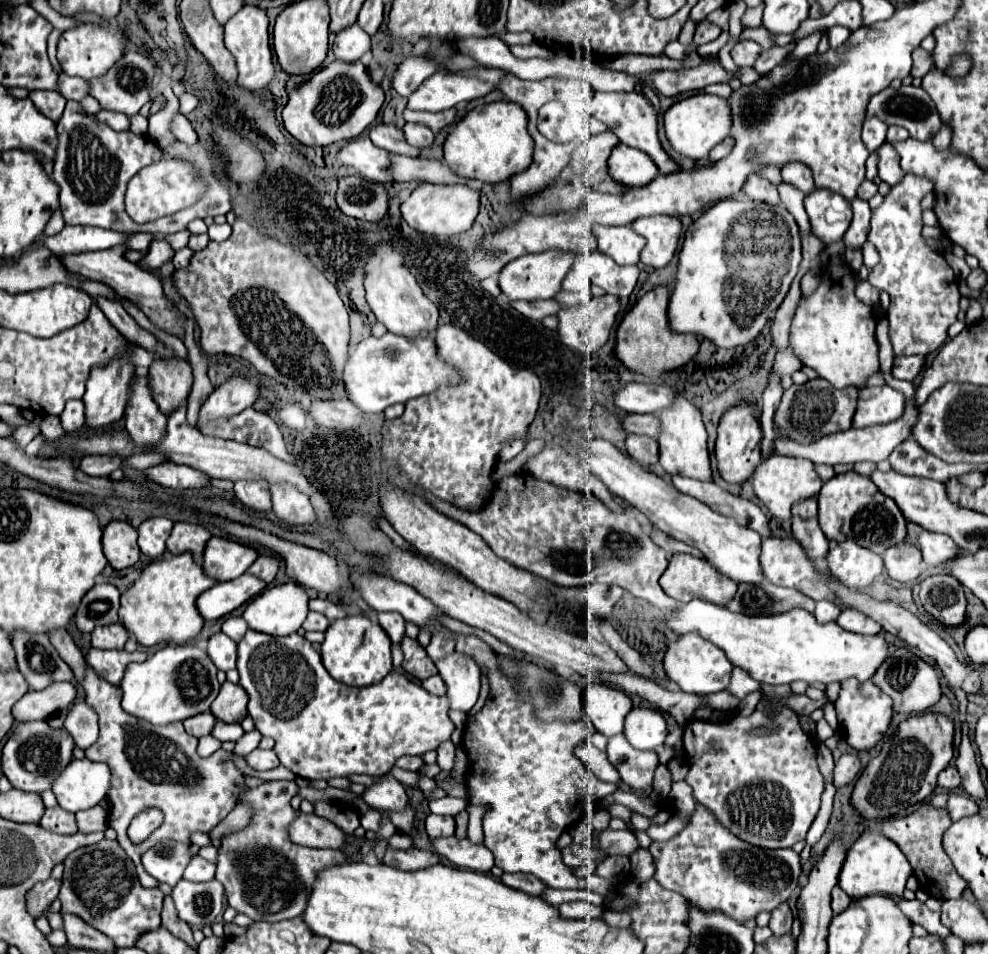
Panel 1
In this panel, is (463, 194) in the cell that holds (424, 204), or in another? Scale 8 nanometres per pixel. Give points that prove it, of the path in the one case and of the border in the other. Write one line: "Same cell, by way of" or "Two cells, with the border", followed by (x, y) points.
Same cell, by way of (443, 204)

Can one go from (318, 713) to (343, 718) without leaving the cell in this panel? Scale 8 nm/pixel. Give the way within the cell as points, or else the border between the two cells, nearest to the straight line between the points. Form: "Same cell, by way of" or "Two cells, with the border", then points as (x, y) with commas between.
Same cell, by way of (331, 714)

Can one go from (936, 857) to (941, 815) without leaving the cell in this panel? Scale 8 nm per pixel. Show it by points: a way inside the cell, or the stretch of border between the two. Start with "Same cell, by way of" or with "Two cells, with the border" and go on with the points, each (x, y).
Same cell, by way of (933, 835)

